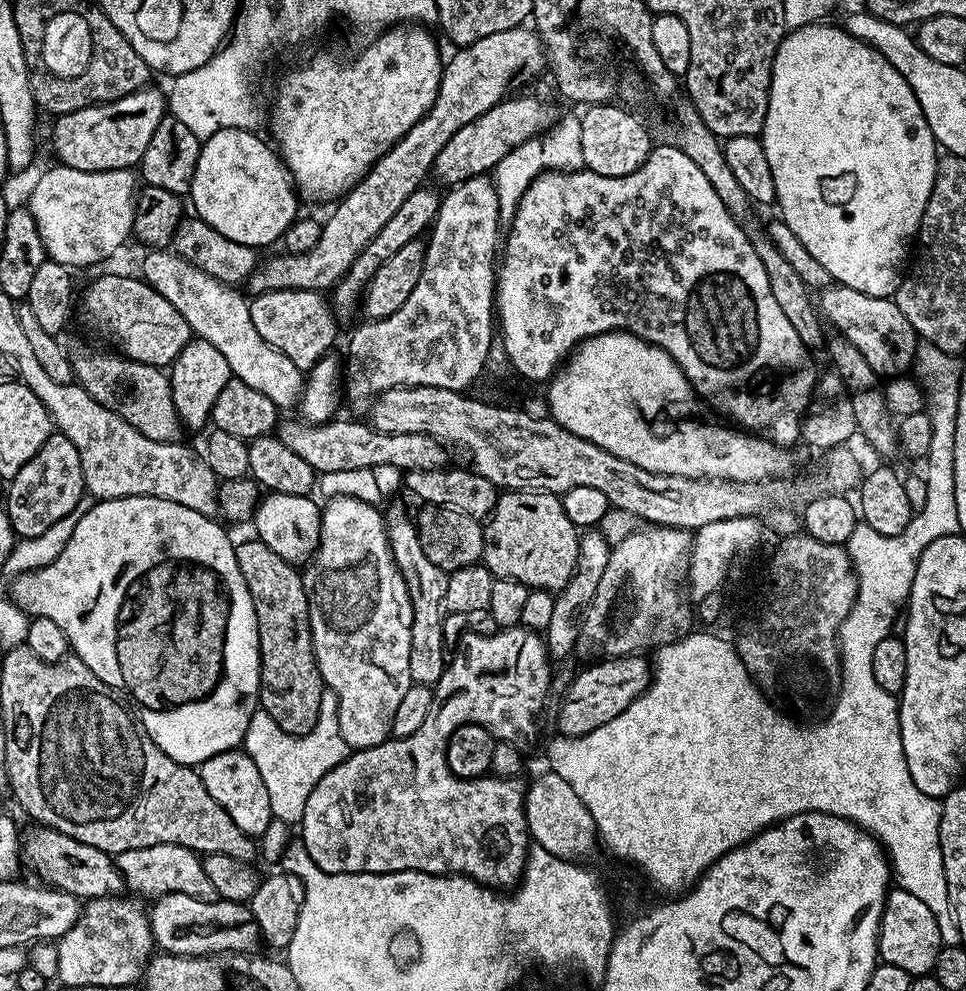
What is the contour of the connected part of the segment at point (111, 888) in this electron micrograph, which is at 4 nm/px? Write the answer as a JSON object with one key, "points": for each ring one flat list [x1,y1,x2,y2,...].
{"points":[[36,826,33,829,28,837,23,837,22,860,44,879,41,881,45,885,79,896,84,902,96,900,100,896,116,896,119,893,122,873,109,853,94,846,86,846,86,842,78,842,47,826]]}

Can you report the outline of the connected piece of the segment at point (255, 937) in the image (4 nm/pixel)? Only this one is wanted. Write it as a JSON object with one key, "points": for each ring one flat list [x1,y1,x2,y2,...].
{"points":[[167,893,155,897,150,923,152,938,157,949,172,952,176,956,218,956,221,952,238,952,248,954,253,951,255,944,261,943,260,927,252,917,252,909,247,903,235,904,229,900,218,899,206,902,198,898,190,898,190,894]]}

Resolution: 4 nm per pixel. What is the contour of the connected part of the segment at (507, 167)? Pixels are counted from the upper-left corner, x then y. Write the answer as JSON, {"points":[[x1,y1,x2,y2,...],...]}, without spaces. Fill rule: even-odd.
{"points":[[561,115,547,134,538,136,535,140,527,140,522,146,510,150,510,154,506,154,506,158,502,158,502,162,498,162,498,166,494,169,494,183,500,199,501,217,511,218,515,214,522,194,526,194,526,190,540,173,549,170,580,170,584,168,582,140,579,138,579,132,579,115]]}

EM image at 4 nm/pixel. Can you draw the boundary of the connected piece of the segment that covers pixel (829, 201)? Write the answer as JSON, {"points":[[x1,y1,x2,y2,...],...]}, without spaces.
{"points":[[817,22,807,24,801,28,791,29,780,41,778,50,774,54,772,63,772,81,770,82,770,94,768,95,768,109,764,119,764,131,762,139,766,150,766,159,770,162,770,170,774,170,774,186,776,187,776,204,780,208,779,215,784,224,798,234,798,242,826,266,833,281,845,284,848,288,871,292,889,298,895,297,898,286,906,272,906,265,910,260,910,249,917,239,922,222,922,214,926,210,926,202,930,198,930,190,934,190,934,178,936,177,936,162,938,159,938,145,930,132,926,118,923,117,918,98,914,90,902,76,878,52,864,41,852,37,843,27,828,24,829,22]]}

